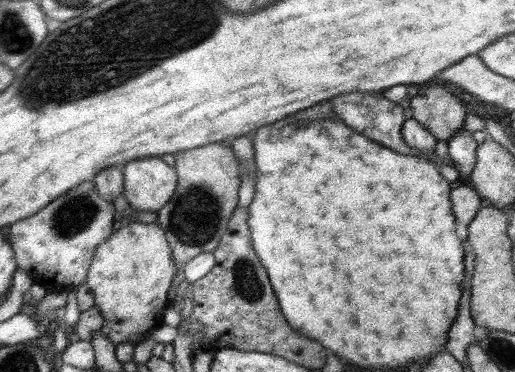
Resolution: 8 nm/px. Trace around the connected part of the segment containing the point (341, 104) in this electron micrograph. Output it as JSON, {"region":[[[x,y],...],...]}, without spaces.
{"region":[[[353,92],[353,94],[341,94],[341,96],[335,96],[333,100],[333,108],[337,112],[337,116],[341,120],[345,120],[345,124],[349,128],[353,128],[355,132],[379,142],[387,148],[395,150],[405,155],[415,155],[415,156],[425,156],[429,160],[433,160],[437,165],[447,164],[454,167],[450,156],[447,156],[445,160],[437,156],[434,151],[432,152],[420,152],[416,148],[405,144],[405,140],[402,137],[403,124],[405,122],[405,117],[403,116],[403,107],[399,103],[393,102],[379,92]]]}

